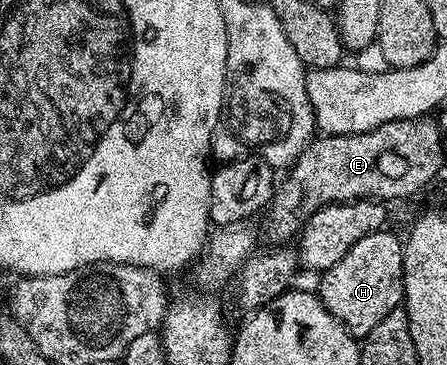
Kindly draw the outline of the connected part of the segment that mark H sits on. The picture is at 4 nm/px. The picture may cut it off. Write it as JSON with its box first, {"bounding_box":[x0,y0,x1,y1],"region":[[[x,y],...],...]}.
{"bounding_box":[316,230,403,337],"region":[[[390,230],[373,232],[360,238],[360,242],[356,242],[356,246],[336,262],[336,266],[321,273],[319,280],[322,281],[316,287],[316,294],[351,336],[366,337],[386,315],[392,314],[392,310],[403,303],[403,247],[403,241],[399,237],[397,240]]]}

